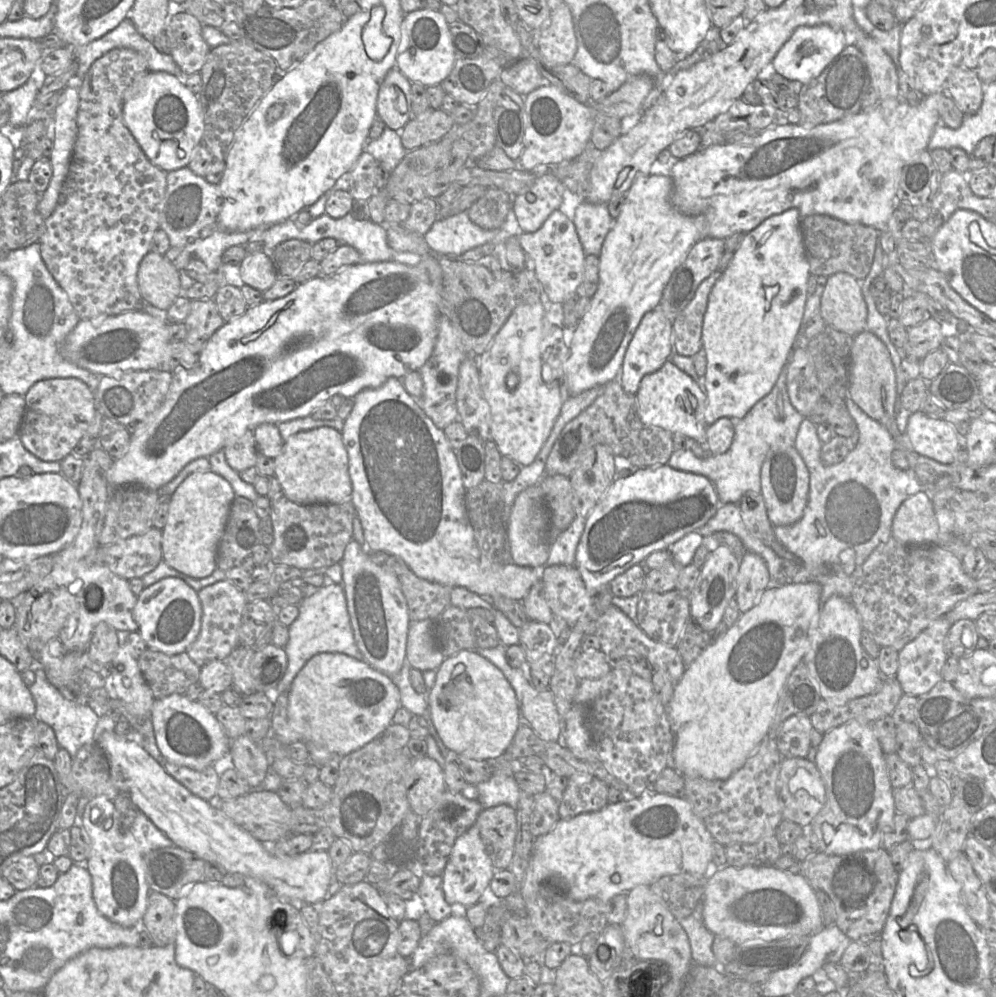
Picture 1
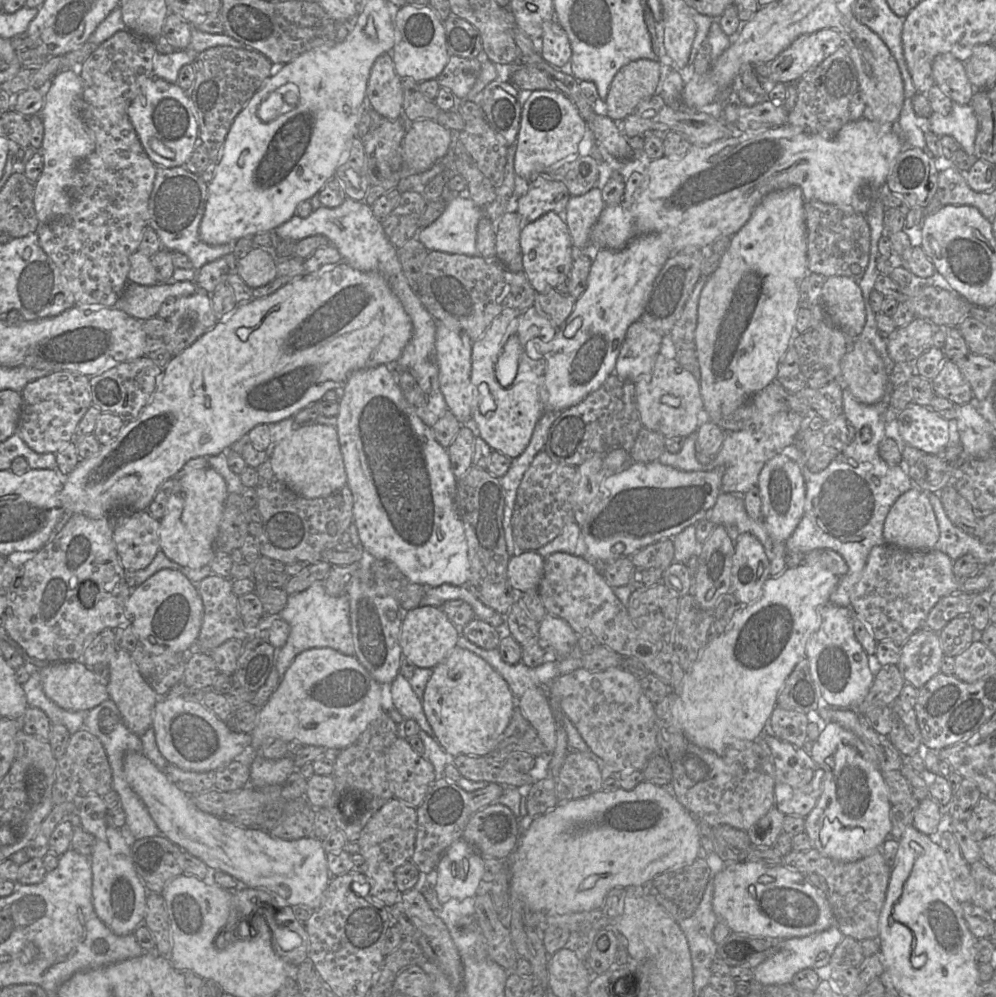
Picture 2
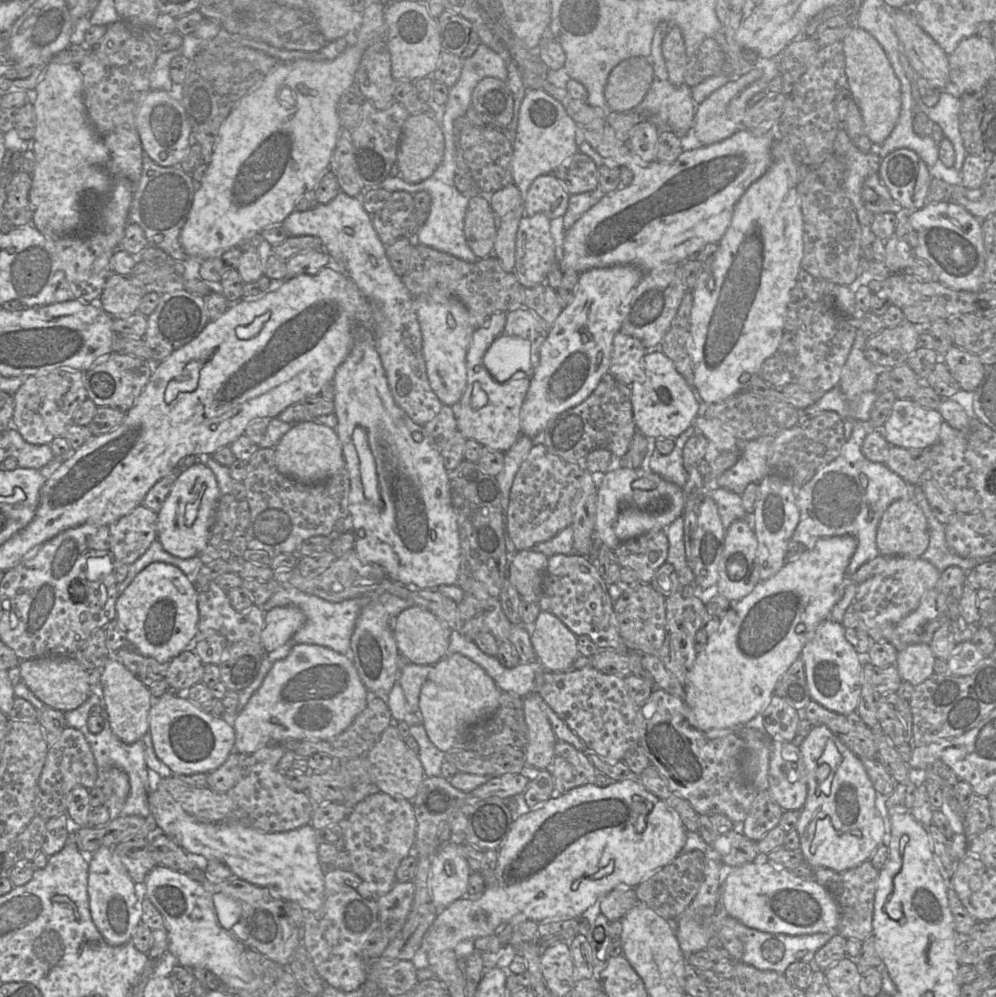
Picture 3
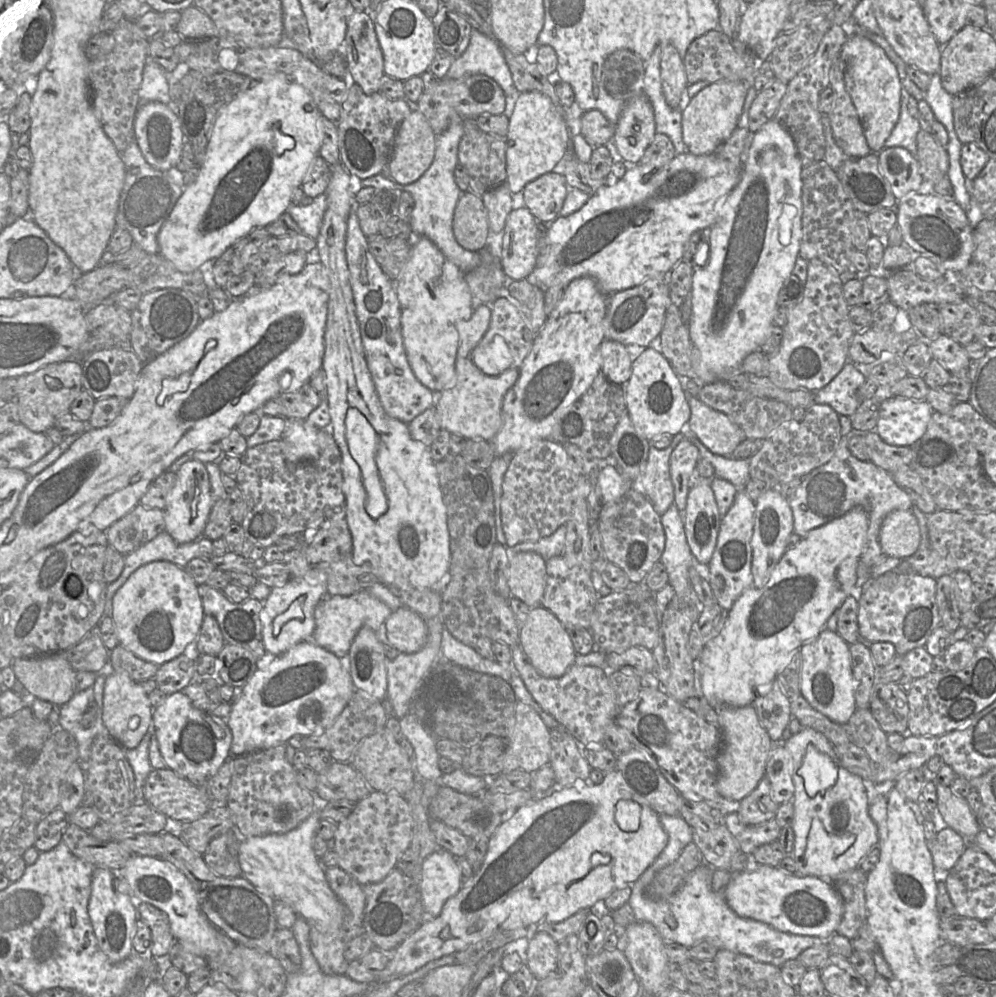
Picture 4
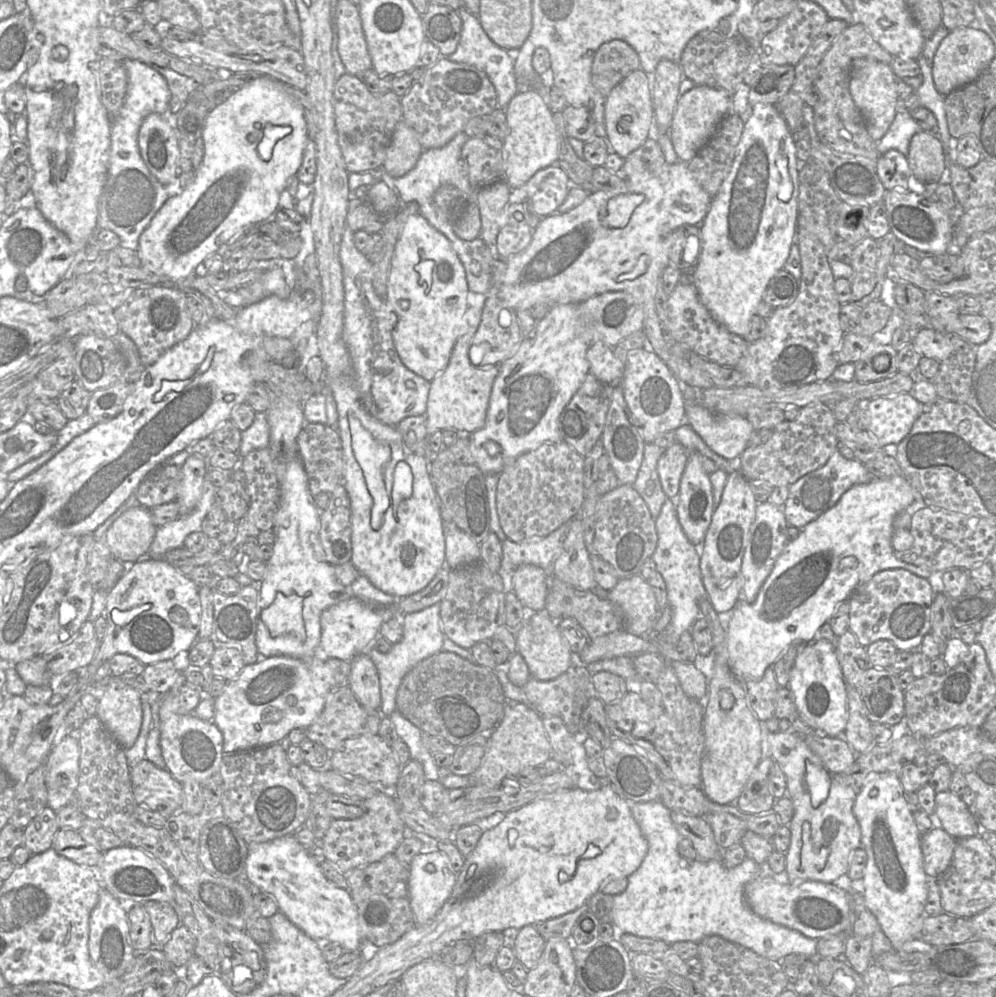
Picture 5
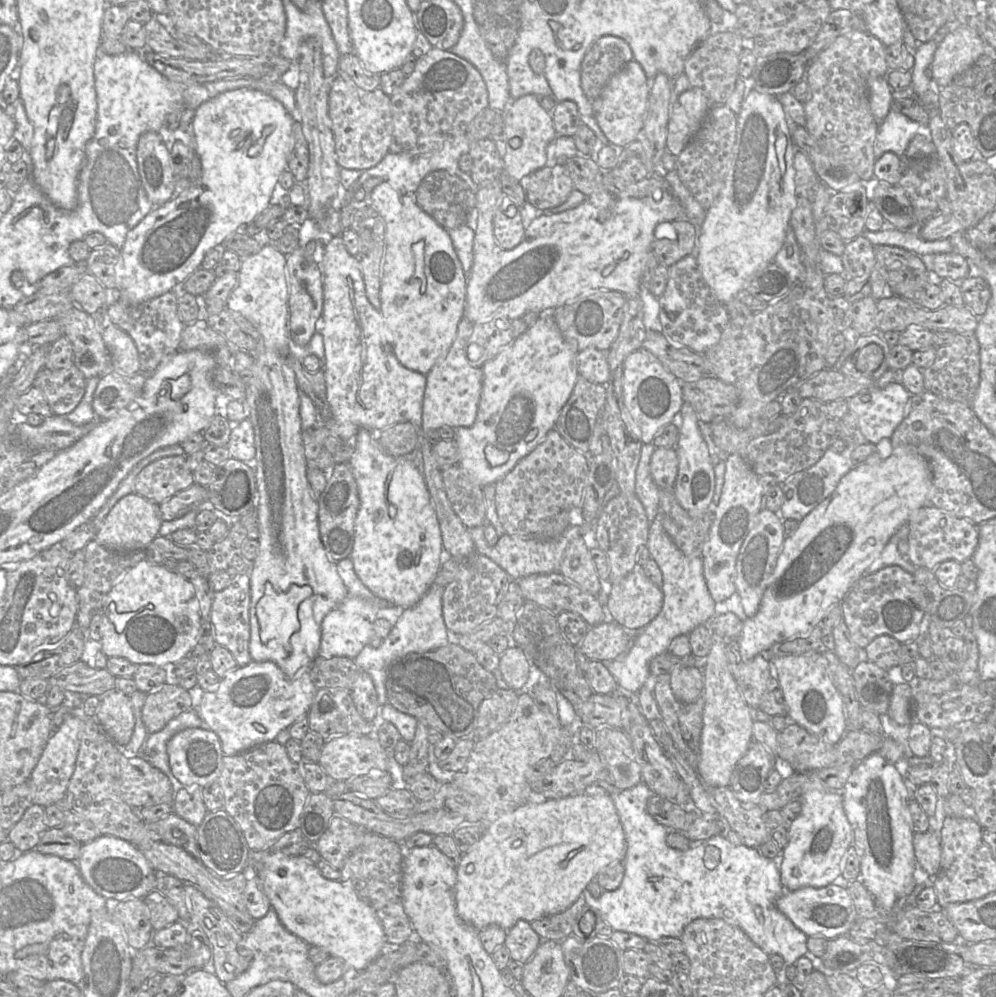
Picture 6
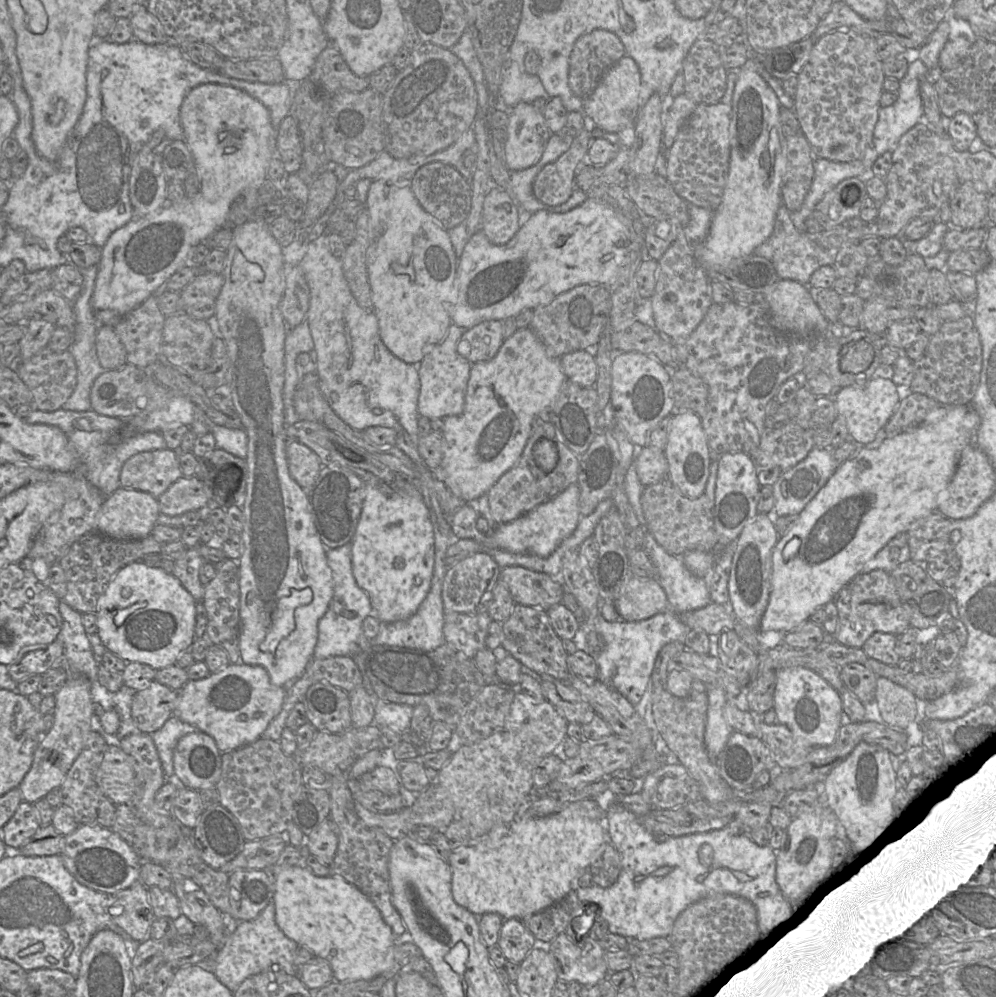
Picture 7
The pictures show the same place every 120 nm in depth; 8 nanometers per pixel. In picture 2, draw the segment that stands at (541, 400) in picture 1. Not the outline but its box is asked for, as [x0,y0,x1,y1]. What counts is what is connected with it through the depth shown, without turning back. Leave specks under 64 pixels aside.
[472,309,545,459]

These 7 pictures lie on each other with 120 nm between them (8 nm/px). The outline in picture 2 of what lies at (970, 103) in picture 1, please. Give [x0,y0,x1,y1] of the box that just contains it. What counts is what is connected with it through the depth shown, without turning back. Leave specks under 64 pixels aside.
[932,53,975,104]

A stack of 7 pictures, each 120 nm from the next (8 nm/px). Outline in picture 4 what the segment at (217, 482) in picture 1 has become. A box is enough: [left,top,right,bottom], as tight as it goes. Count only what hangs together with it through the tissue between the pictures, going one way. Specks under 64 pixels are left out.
[164,458,213,543]

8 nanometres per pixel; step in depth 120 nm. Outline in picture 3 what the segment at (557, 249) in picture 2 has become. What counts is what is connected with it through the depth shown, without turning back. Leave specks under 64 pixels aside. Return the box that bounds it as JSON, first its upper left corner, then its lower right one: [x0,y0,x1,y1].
[514,213,556,288]

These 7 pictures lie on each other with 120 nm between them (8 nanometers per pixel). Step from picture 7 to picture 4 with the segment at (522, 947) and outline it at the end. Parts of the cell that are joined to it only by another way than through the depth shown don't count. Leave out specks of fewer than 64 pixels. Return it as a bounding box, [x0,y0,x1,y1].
[524,931,558,980]

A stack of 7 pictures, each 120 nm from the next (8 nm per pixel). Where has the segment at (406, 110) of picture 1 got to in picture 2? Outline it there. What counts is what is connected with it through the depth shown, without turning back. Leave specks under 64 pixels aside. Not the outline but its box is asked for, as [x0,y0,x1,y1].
[366,52,403,120]

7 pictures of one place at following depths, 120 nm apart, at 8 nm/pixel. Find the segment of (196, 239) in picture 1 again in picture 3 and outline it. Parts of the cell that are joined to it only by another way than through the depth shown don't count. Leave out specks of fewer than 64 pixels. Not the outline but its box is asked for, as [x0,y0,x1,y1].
[129,153,200,261]

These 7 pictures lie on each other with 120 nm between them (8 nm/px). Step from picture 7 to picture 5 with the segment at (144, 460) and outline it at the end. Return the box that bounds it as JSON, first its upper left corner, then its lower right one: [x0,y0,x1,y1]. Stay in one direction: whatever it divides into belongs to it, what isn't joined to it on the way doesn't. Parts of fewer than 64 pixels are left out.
[136,465,181,508]

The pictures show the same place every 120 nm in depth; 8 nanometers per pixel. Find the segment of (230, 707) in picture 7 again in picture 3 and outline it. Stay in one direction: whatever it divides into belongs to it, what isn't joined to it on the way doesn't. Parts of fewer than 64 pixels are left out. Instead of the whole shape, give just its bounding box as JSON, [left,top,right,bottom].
[234,644,370,755]

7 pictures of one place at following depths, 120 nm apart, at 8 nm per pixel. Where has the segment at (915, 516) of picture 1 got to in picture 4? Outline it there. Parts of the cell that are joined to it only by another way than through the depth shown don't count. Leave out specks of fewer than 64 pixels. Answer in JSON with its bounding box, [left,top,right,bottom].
[879,510,920,559]

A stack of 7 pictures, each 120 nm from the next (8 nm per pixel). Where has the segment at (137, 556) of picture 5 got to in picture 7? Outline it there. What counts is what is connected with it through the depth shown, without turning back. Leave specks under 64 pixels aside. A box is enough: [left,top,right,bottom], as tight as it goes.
[96,487,159,539]

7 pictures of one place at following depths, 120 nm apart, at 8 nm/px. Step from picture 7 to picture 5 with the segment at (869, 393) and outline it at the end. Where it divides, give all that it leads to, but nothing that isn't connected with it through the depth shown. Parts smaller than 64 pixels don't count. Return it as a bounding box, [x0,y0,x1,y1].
[864,393,924,446]

